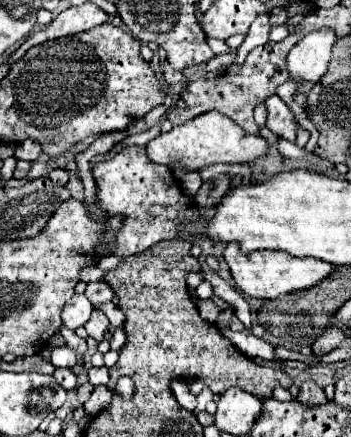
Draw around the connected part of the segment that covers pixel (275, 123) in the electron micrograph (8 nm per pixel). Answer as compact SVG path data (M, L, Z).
M272 94L270 98L266 98L266 106L268 106L266 126L274 134L278 134L280 138L286 138L292 144L304 148L308 138L310 138L310 134L308 134L308 130L298 126L298 122L296 122L292 110L288 108L288 104L278 94Z

